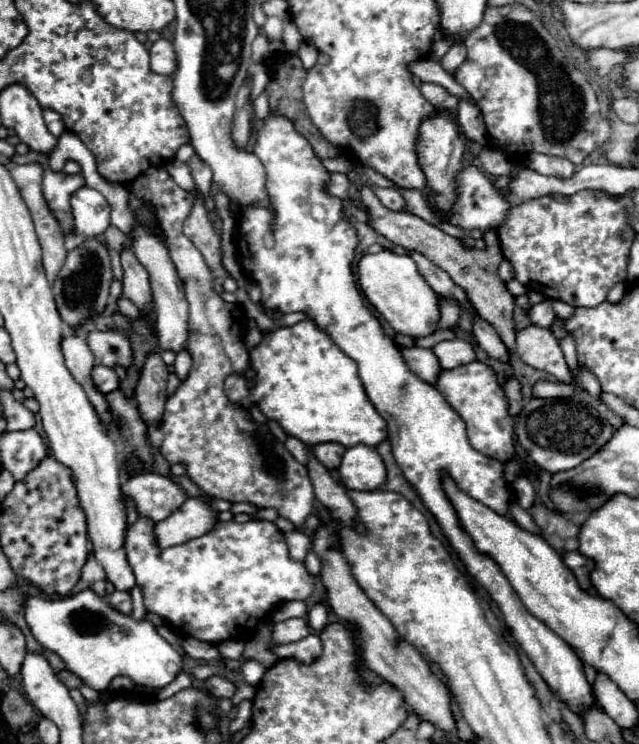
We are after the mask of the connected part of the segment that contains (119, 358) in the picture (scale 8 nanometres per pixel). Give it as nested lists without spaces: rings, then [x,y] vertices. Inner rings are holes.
[[[91,331],[87,343],[95,355],[95,365],[129,367],[133,361],[129,339],[119,331]]]

